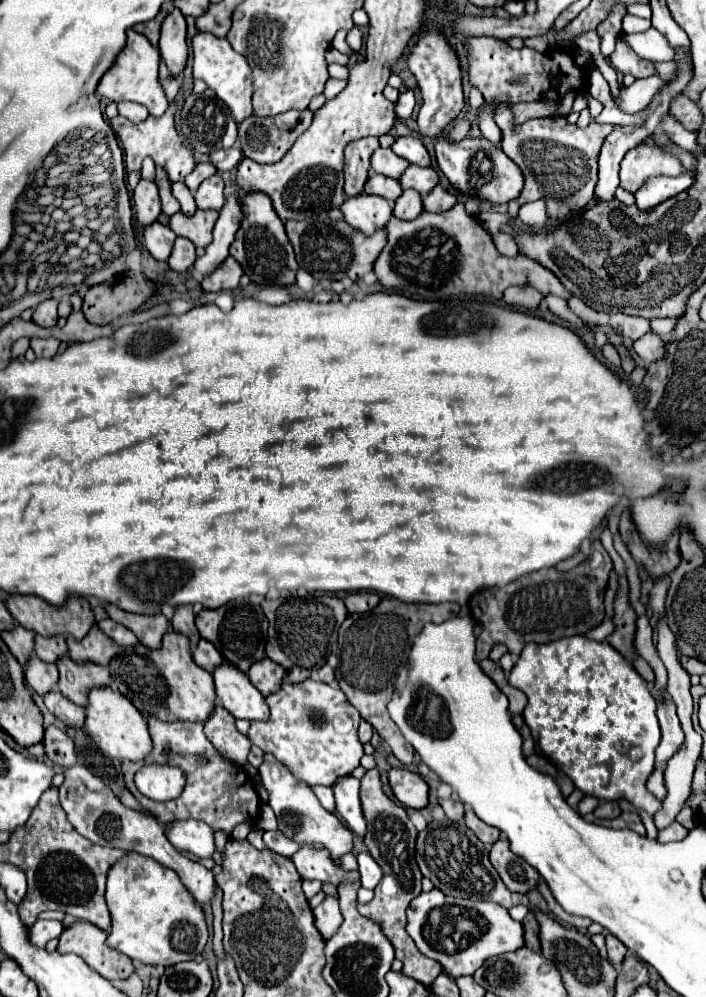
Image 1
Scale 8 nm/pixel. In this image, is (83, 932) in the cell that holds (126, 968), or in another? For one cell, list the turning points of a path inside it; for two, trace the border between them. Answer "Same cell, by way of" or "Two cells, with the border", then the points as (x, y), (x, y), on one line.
Same cell, by way of (127, 967), (121, 964), (106, 951)

